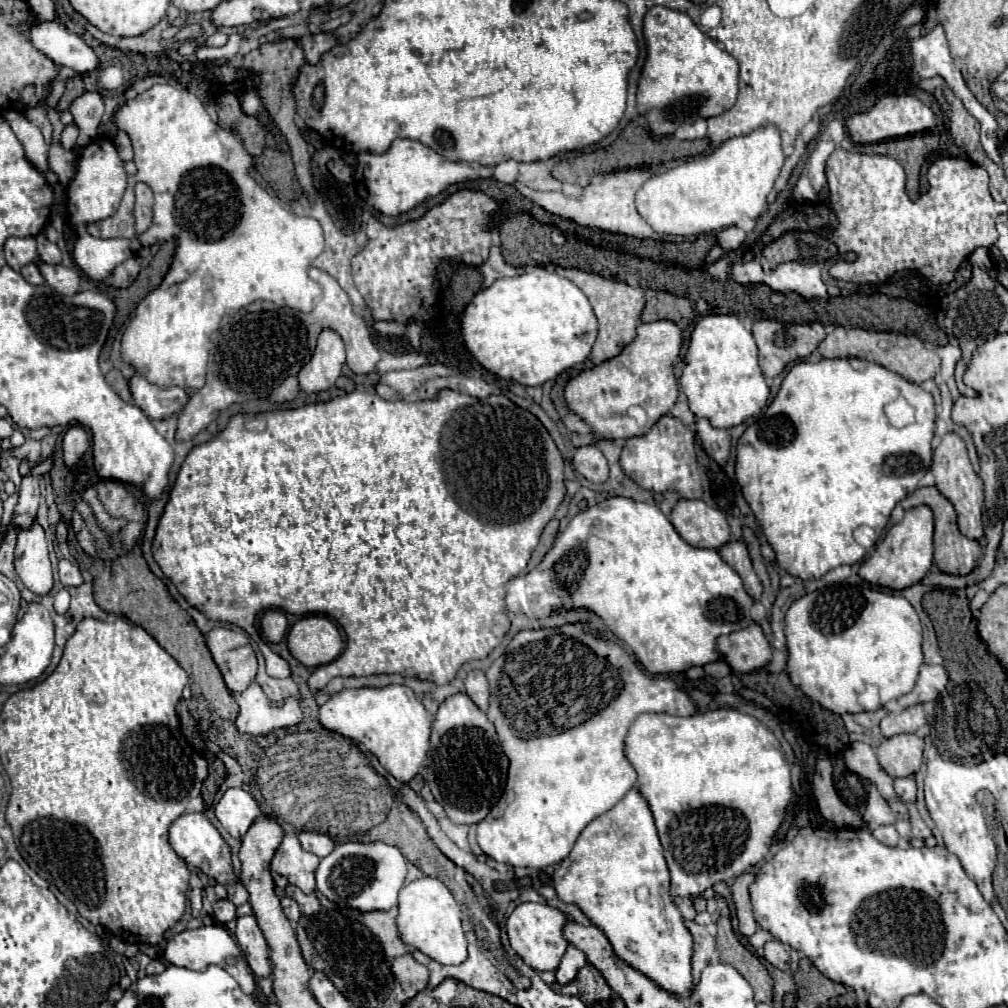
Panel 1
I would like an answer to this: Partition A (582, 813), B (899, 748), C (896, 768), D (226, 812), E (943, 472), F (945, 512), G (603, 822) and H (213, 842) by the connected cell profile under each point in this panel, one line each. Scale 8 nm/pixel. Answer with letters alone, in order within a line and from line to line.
A
B C
D
E
F
G
H

